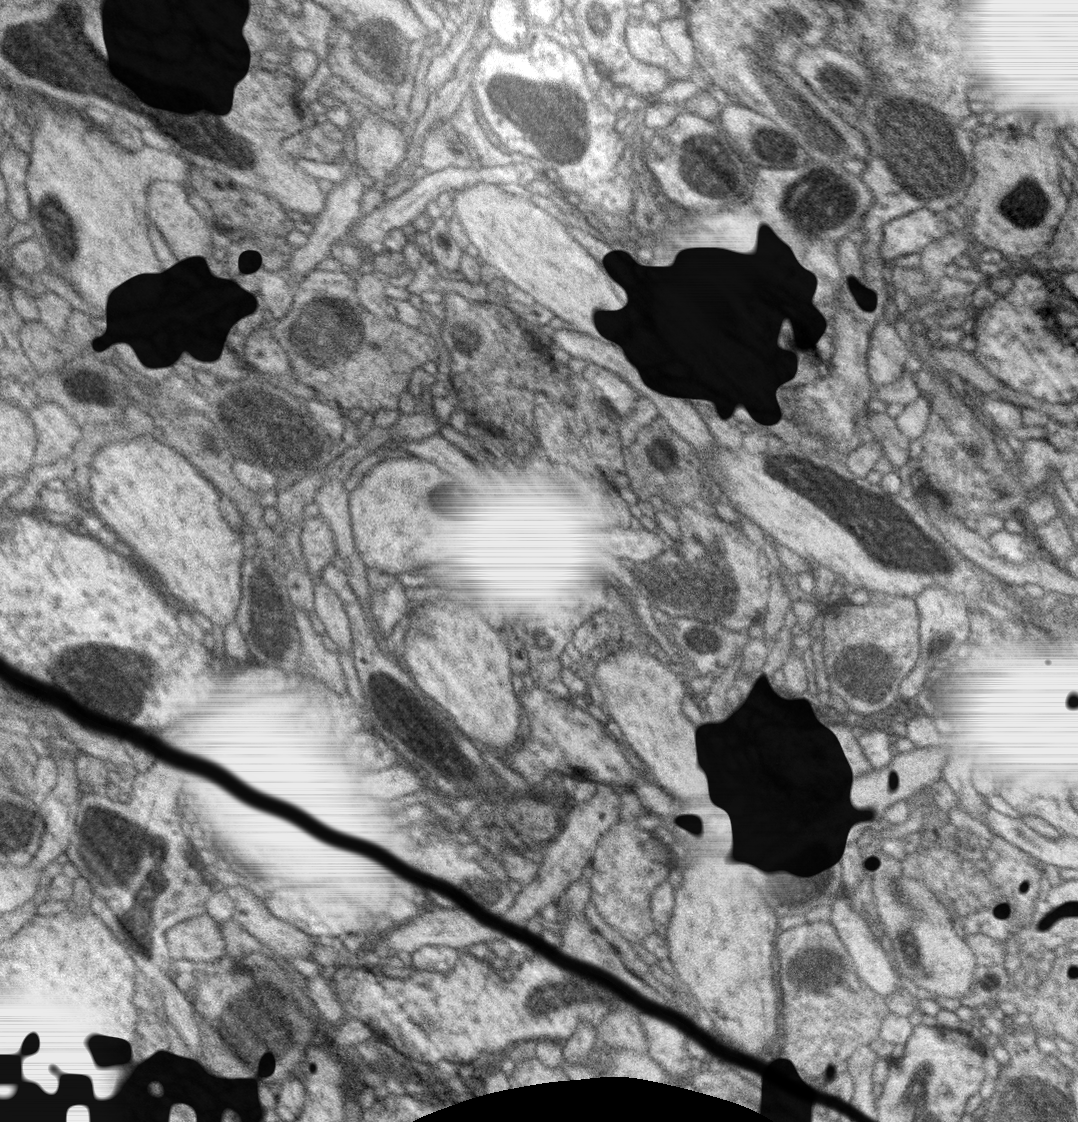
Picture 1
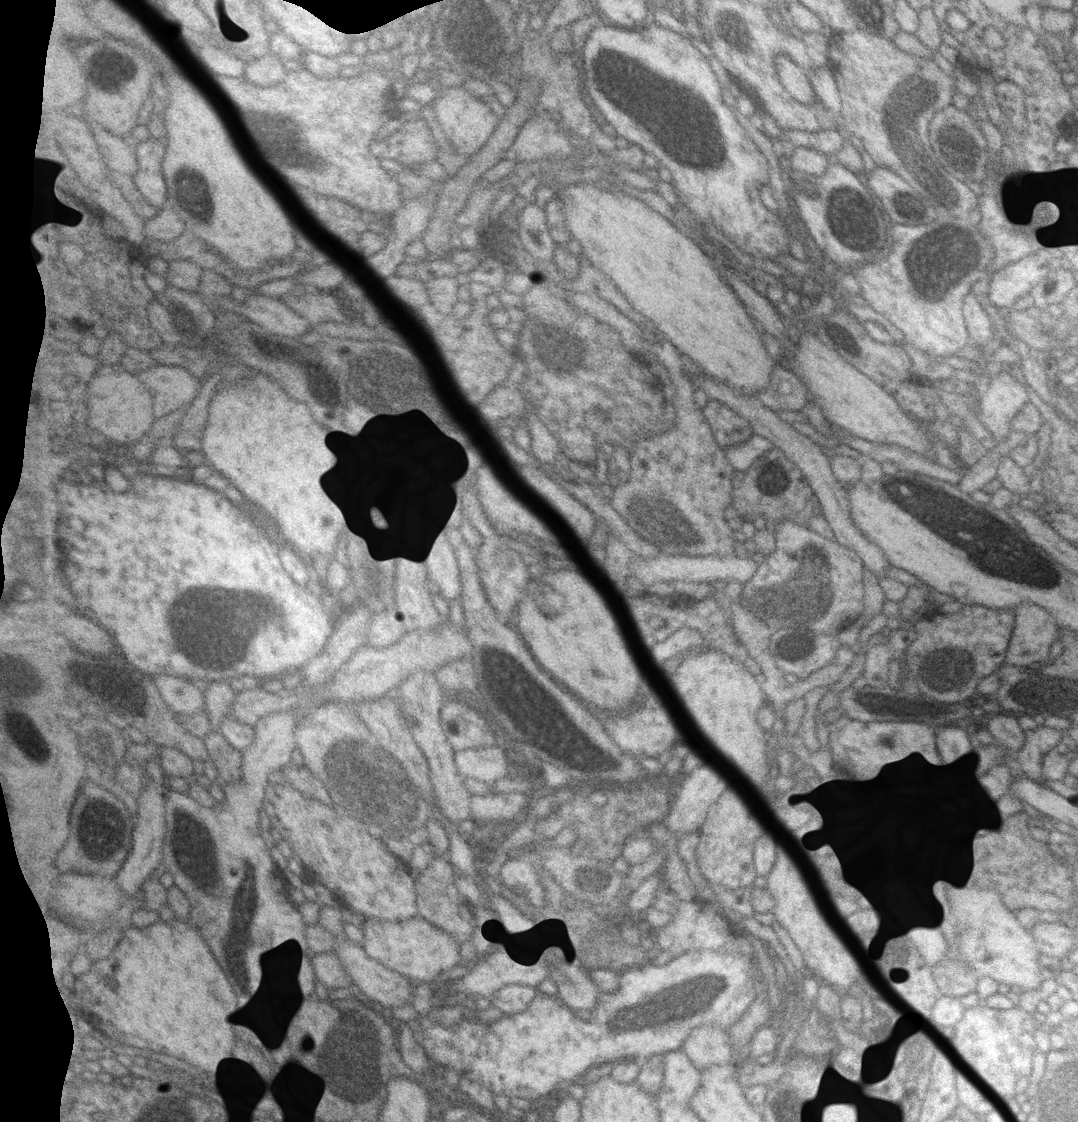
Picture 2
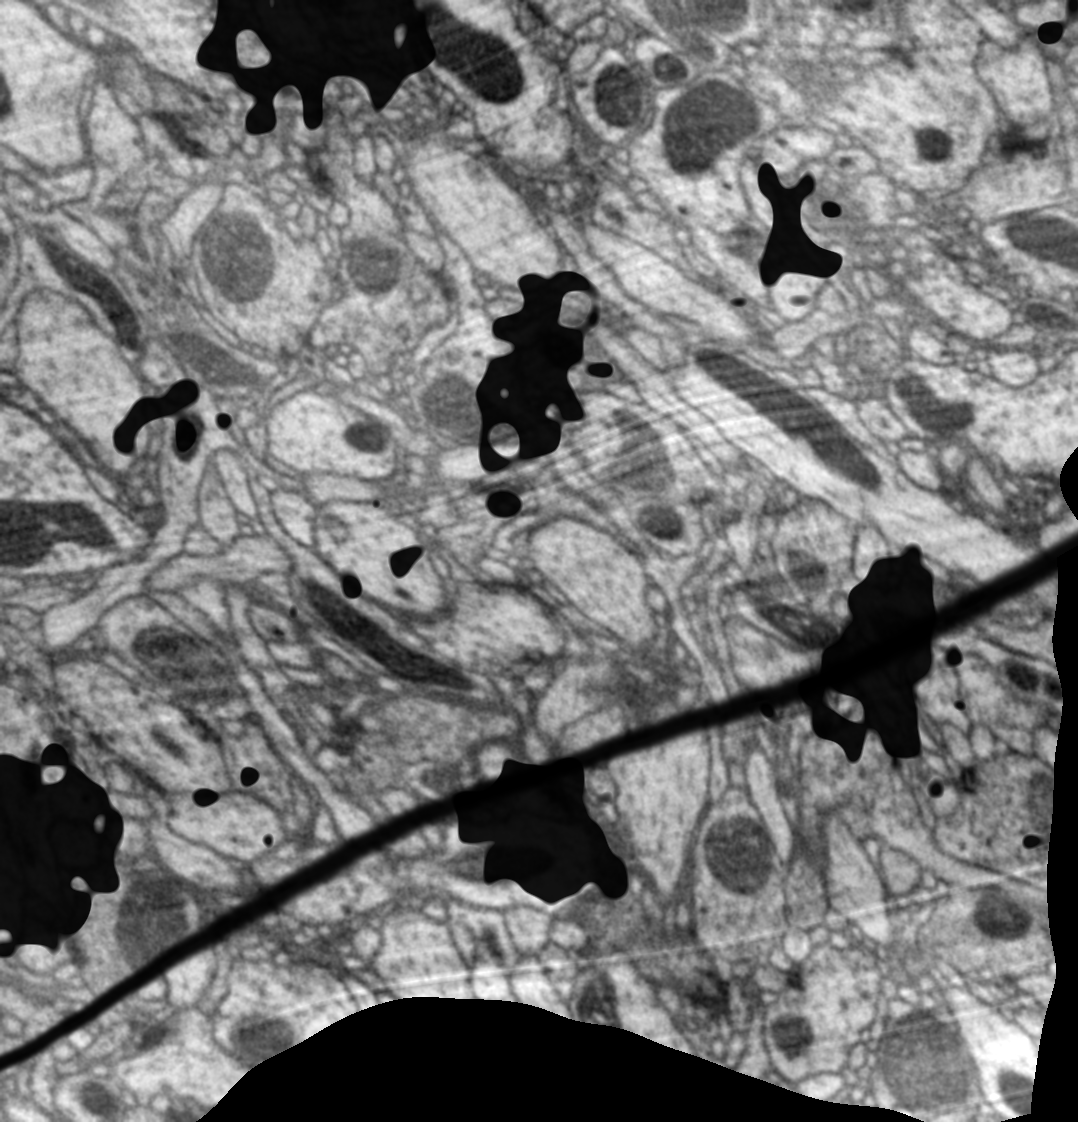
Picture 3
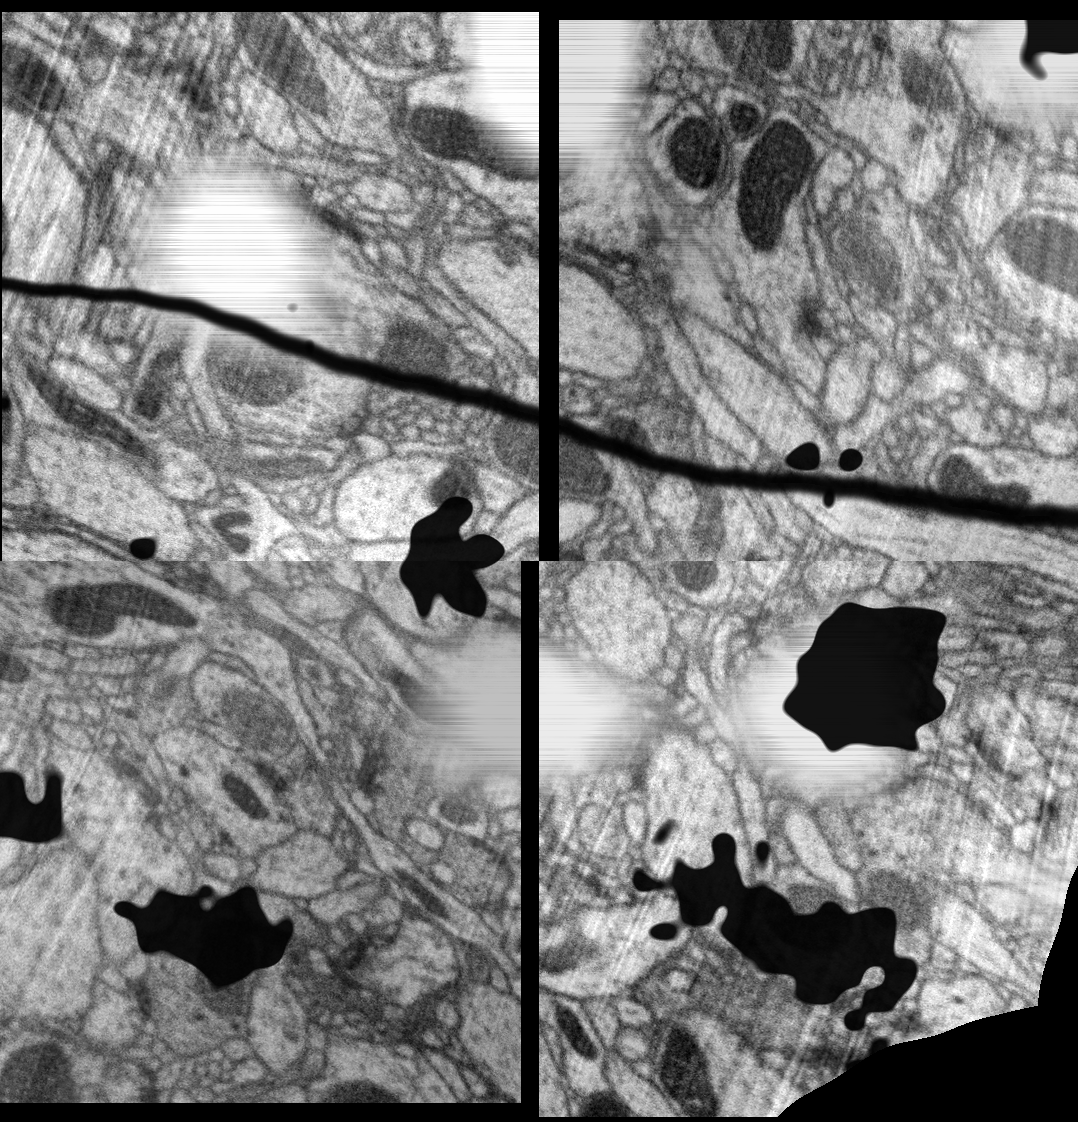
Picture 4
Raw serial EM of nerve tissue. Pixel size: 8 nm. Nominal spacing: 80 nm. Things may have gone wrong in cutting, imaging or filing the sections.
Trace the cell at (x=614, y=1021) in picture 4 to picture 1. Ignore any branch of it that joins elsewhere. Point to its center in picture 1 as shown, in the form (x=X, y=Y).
(x=622, y=1030)

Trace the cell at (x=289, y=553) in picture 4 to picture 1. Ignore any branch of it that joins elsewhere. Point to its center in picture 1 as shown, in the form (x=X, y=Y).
(x=333, y=615)

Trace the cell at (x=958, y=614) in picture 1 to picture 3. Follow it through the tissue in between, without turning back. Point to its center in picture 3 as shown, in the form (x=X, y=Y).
(x=872, y=555)

